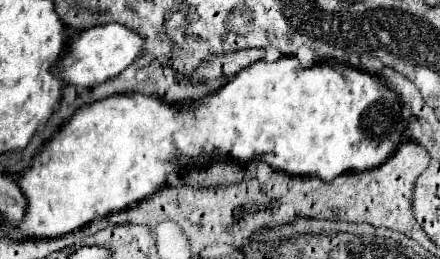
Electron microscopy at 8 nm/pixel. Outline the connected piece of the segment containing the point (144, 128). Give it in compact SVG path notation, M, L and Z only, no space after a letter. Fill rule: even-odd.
M280 56L274 62L258 60L258 62L242 68L236 76L232 76L232 80L226 86L222 86L216 94L210 94L198 102L192 102L188 108L170 106L170 104L162 102L160 98L144 96L144 94L108 96L100 102L92 102L92 106L84 106L84 110L76 110L76 114L72 114L72 118L68 118L64 128L60 128L60 134L56 134L56 138L52 138L52 142L48 142L48 146L44 146L44 150L40 150L40 154L36 154L36 162L32 162L32 166L28 166L28 170L24 170L24 174L16 176L16 184L20 186L20 190L28 202L28 210L16 230L30 238L56 238L56 236L70 234L70 232L82 228L84 224L92 222L94 218L102 218L112 212L130 208L136 202L142 202L144 198L152 196L158 188L162 188L166 184L168 174L172 174L172 172L182 174L190 166L206 166L216 156L226 156L240 164L248 164L252 160L264 160L268 166L272 166L276 170L282 170L282 172L288 172L294 176L318 176L322 180L332 180L344 172L364 172L368 168L378 168L396 152L396 148L404 140L406 120L402 118L400 110L402 110L402 102L400 102L398 94L390 86L386 86L376 74L370 74L366 70L352 68L348 64L334 62L334 60L318 62L312 68L304 68L296 56Z

